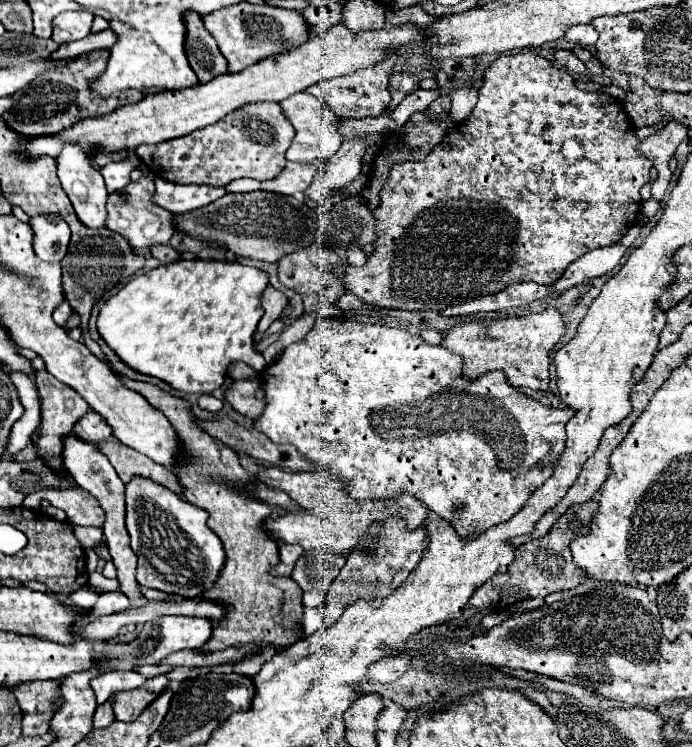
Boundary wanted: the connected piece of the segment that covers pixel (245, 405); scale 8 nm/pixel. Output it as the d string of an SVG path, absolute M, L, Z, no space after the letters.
M246 379L246 381L232 381L226 391L226 401L244 417L258 419L266 407L266 393L260 379Z

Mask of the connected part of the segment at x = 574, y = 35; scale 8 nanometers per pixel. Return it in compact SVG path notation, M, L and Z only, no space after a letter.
M580 25L580 27L570 27L570 31L566 31L564 35L566 41L572 41L576 45L582 47L592 47L598 41L598 31L594 31L594 25Z

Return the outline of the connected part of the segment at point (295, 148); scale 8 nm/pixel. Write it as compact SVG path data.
M302 91L302 93L294 93L288 99L280 101L280 109L288 117L292 127L296 129L294 143L286 151L288 161L324 165L340 149L342 137L338 135L338 127L340 127L342 119L338 119L320 99L314 99L314 95L310 95L308 91Z

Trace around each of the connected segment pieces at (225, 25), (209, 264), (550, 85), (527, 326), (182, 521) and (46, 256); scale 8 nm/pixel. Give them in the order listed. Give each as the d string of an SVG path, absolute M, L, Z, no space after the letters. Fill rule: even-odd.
M238 3L222 11L214 11L214 15L206 15L204 25L216 39L226 61L230 63L230 73L244 71L248 65L258 63L268 55L280 53L288 45L300 45L310 39L310 25L304 21L302 13L268 5Z
M180 259L176 263L160 265L156 269L150 269L148 273L136 275L130 283L126 283L100 307L96 329L106 345L130 369L142 375L156 377L182 393L212 393L222 387L228 365L236 359L248 363L258 373L264 371L266 361L260 353L254 351L252 335L260 317L264 315L260 293L266 285L268 275L256 267L202 259Z
M518 51L500 55L490 69L484 73L484 83L480 87L480 99L472 111L472 115L456 123L446 137L426 155L424 161L406 161L398 163L390 169L386 185L380 189L380 205L374 211L376 219L376 241L374 251L368 257L366 265L360 269L352 269L352 265L344 265L344 271L338 273L338 279L346 287L346 291L354 293L364 303L386 307L386 309L404 309L404 311L442 311L450 305L466 303L470 299L492 295L508 285L520 281L534 281L542 285L550 285L558 281L564 269L586 251L598 247L610 247L618 243L626 231L638 223L640 217L640 189L650 181L650 167L652 161L638 151L640 139L636 137L632 123L622 107L620 101L606 93L590 93L582 91L574 85L572 75L566 69L556 67L548 59L532 53L532 51Z
M546 309L536 315L498 319L498 321L468 321L458 323L446 331L444 347L464 359L464 375L478 379L488 371L504 371L512 387L530 387L534 391L548 391L550 383L550 351L556 341L566 335L566 325L558 309Z
M134 479L134 483L128 483L126 529L132 549L138 555L138 583L148 589L192 599L212 589L226 563L226 553L218 535L208 529L206 519L206 511L178 499L178 495L150 483L150 479Z
M36 215L30 217L30 227L34 231L32 247L42 261L62 261L70 243L70 227L60 215Z

